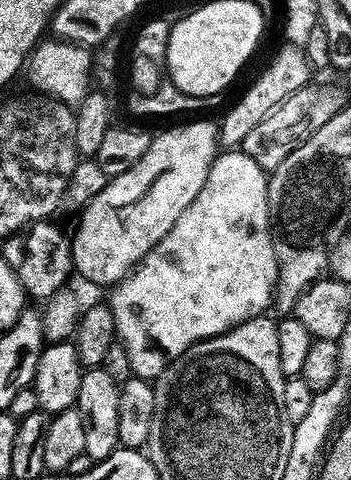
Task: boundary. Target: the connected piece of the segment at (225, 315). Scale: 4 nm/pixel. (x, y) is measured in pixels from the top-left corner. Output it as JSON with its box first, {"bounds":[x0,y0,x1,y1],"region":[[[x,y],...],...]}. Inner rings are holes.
{"bounds":[107,154,281,379],"region":[[[225,154],[213,164],[205,191],[172,234],[116,289],[108,292],[107,304],[114,314],[117,339],[127,349],[138,379],[160,379],[172,363],[197,343],[225,335],[251,319],[262,318],[268,312],[265,310],[274,306],[281,265],[278,244],[273,244],[275,207],[269,204],[270,176],[249,155]]]}

